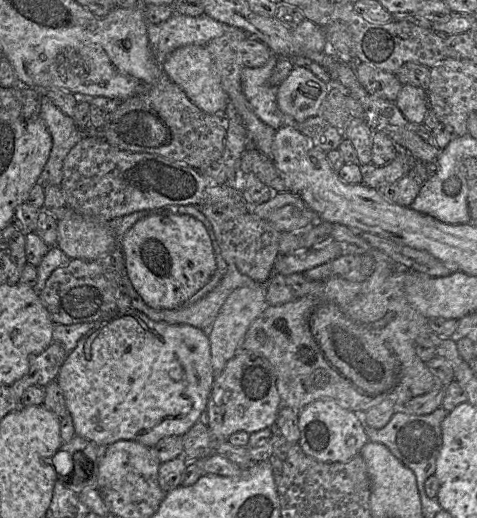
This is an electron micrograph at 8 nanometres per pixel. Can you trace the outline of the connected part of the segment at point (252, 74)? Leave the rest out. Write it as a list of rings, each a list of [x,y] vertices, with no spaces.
[[[272,54],[263,66],[241,69],[242,91],[253,112],[265,124],[275,130],[288,122],[277,103],[278,87],[269,83],[278,56]]]

